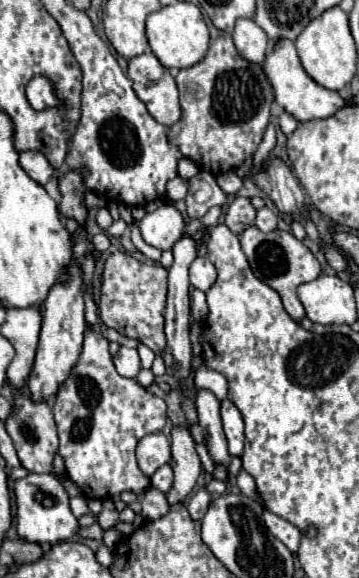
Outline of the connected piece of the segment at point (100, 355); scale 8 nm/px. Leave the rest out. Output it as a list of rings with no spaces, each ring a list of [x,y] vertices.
[[[93,327],[85,329],[79,361],[75,363],[75,369],[71,369],[67,381],[63,381],[63,385],[59,387],[59,393],[55,395],[53,411],[59,429],[59,455],[65,461],[67,477],[81,489],[85,499],[113,499],[123,491],[133,491],[137,495],[143,495],[151,487],[149,477],[143,475],[137,465],[135,447],[139,439],[143,439],[149,433],[157,433],[165,427],[167,405],[161,397],[141,387],[135,379],[127,379],[117,373],[109,353],[109,341]]]

